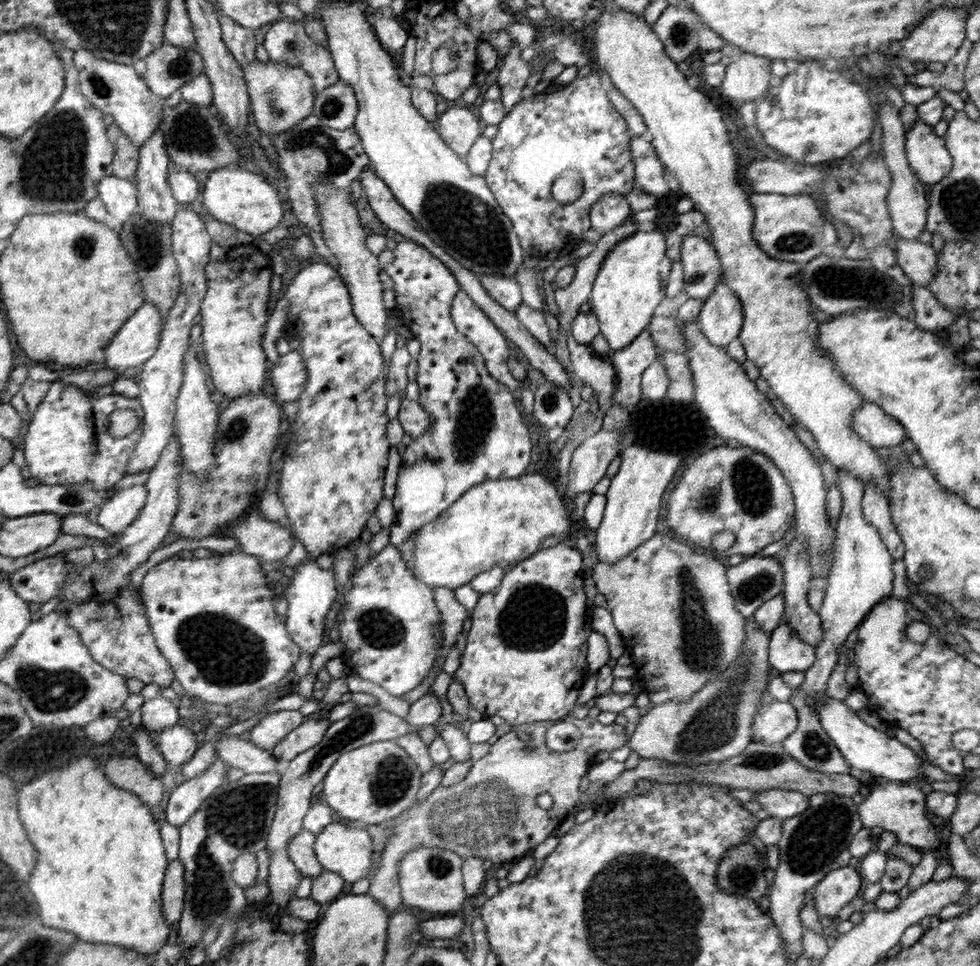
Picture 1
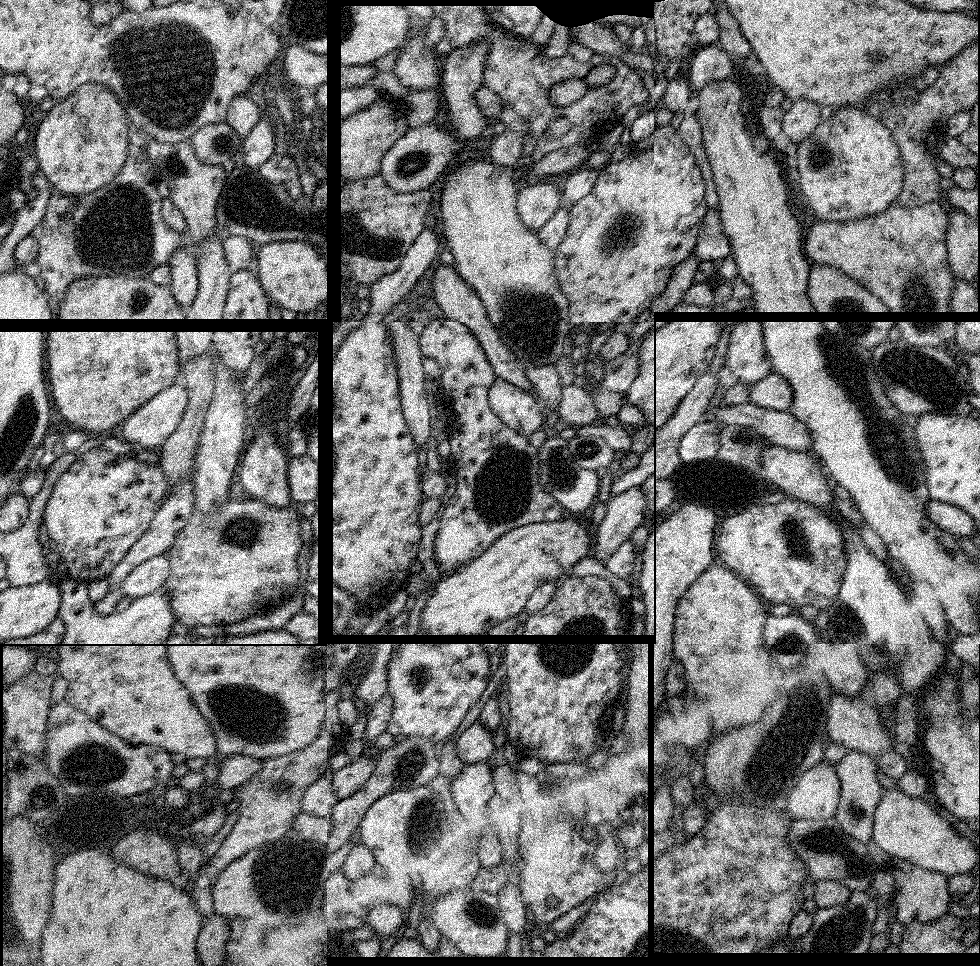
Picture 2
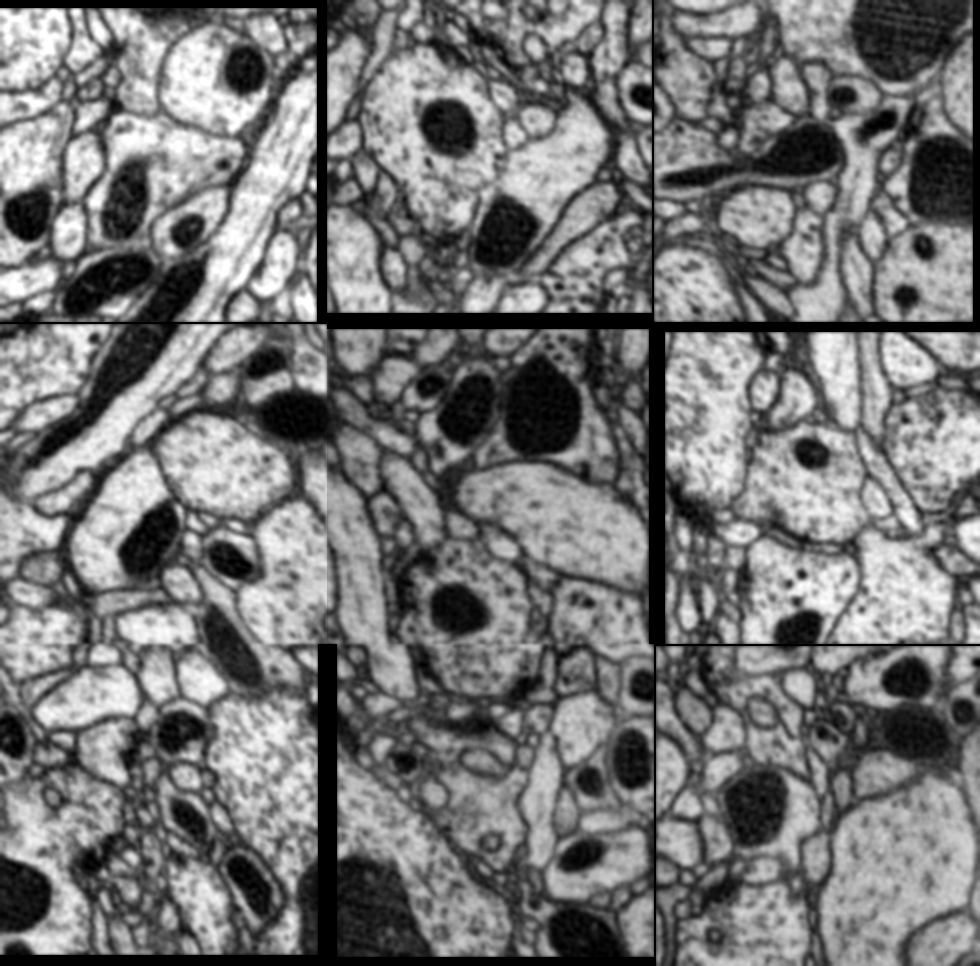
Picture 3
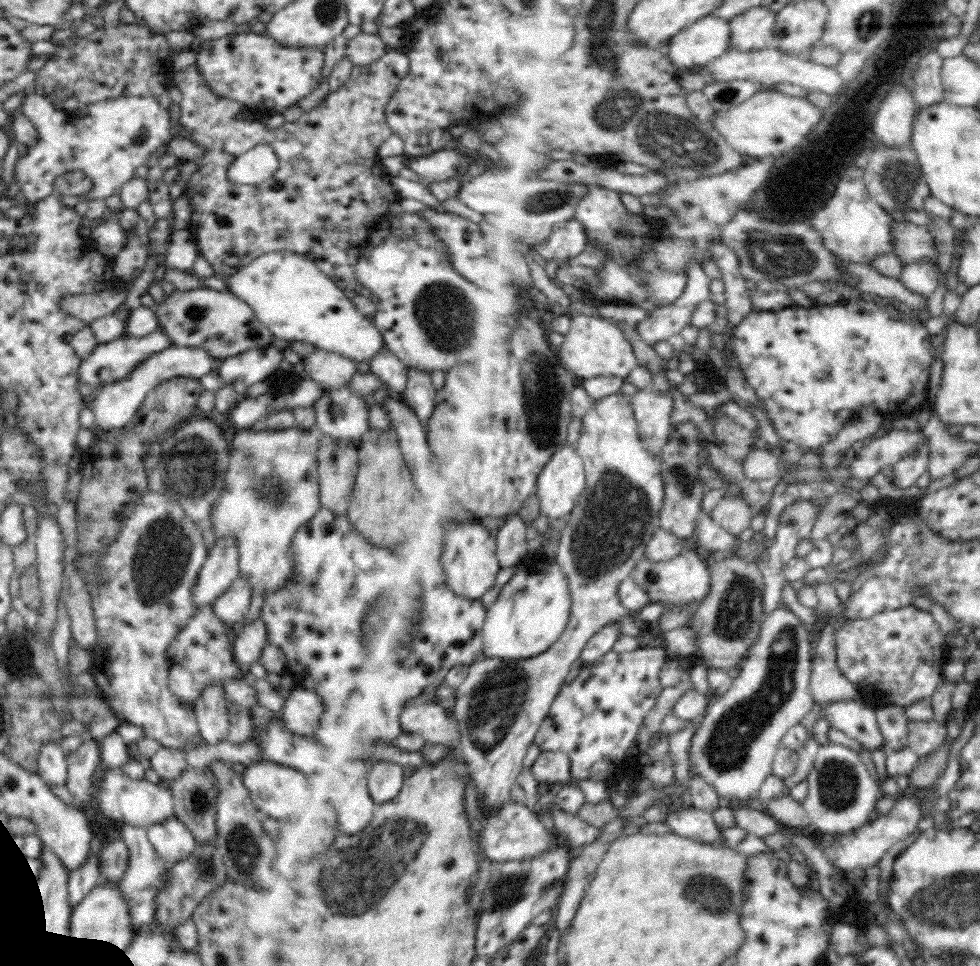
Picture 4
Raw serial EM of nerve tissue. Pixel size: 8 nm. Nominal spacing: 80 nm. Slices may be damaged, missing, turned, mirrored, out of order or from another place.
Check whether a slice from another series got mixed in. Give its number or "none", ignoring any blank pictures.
4

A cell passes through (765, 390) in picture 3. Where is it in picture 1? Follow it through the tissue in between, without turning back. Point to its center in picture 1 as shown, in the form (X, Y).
(290, 380)

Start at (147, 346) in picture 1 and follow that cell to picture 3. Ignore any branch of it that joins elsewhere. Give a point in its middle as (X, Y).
(904, 365)

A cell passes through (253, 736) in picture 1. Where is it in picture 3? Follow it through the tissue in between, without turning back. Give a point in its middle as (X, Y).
(727, 733)

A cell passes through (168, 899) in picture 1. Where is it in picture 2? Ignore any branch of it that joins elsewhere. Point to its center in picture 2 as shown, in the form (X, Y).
(216, 935)

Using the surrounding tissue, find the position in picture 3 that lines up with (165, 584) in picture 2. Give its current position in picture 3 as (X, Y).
(857, 508)

